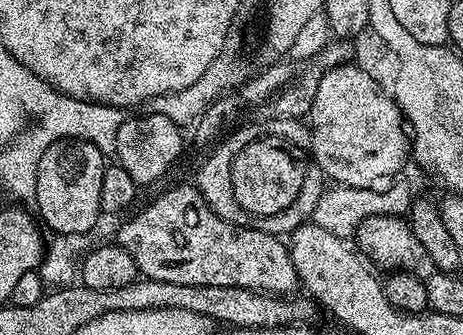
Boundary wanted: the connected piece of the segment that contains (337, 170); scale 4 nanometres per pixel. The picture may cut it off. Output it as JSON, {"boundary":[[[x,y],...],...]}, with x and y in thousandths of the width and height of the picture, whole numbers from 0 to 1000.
{"boundary":[[[762,185],[695,221],[663,379],[672,454],[685,463],[683,499],[721,552],[795,561],[812,552],[812,537],[838,540],[868,510],[875,466],[879,478],[888,454],[879,370],[855,299]]]}

